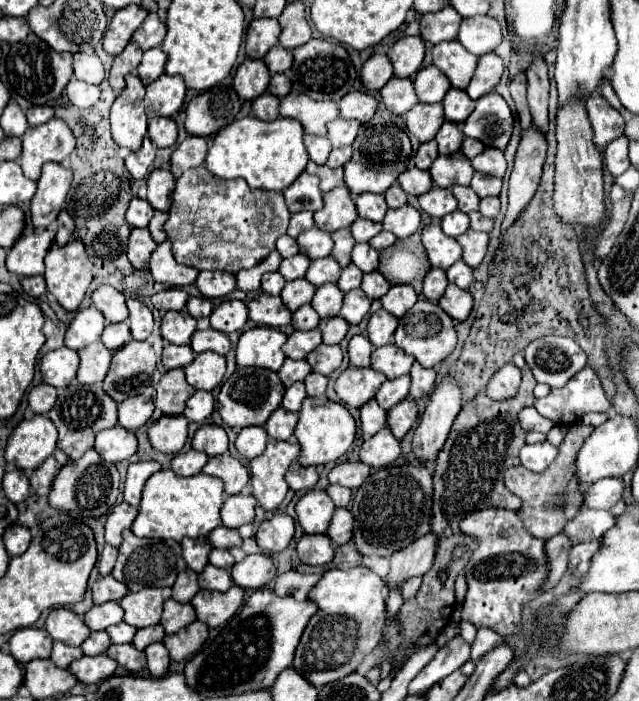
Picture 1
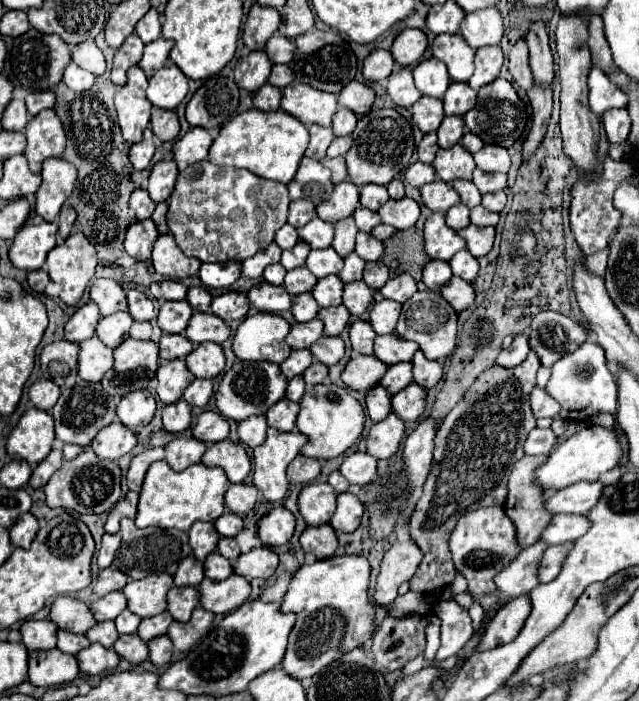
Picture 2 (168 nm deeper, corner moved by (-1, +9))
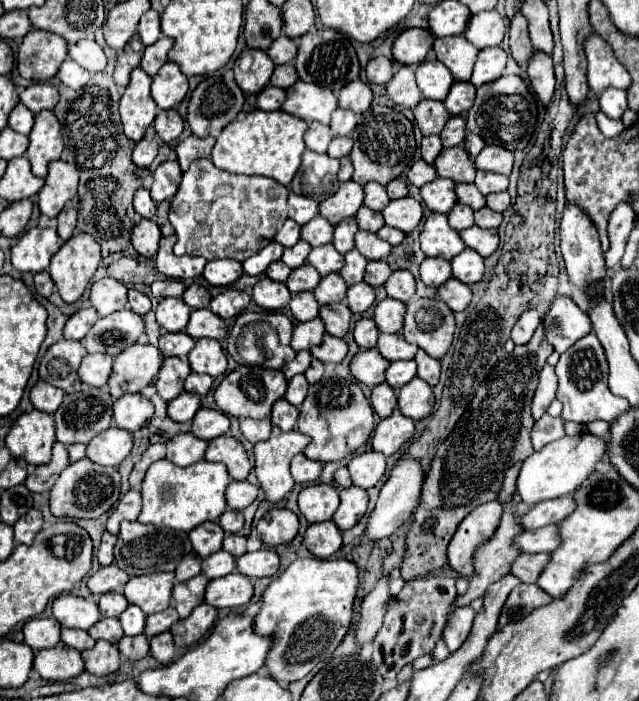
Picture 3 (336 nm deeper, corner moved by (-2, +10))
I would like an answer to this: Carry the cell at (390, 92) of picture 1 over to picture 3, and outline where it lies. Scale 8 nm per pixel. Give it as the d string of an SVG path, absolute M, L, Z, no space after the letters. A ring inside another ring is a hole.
M400 67L394 73L394 77L386 83L386 91L388 91L388 97L400 107L414 109L422 99L422 95L418 93L418 85L416 85L412 67Z

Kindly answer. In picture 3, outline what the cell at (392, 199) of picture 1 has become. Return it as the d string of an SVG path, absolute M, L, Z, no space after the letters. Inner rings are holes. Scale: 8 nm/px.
M402 179L390 181L390 183L386 185L386 189L388 189L388 197L390 197L390 199L400 199L400 197L406 197L406 195L408 195L408 187L406 187L406 183L404 183Z

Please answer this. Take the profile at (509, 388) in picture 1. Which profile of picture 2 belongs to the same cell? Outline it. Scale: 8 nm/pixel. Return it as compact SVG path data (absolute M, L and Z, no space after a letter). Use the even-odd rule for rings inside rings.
M519 334L519 336L515 336L515 342L509 348L501 350L501 354L499 354L495 364L501 366L501 368L515 368L527 358L527 354L529 354L527 334Z

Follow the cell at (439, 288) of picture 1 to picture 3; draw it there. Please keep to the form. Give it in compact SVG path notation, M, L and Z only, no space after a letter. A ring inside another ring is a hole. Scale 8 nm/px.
M424 259L420 265L420 279L428 287L440 287L446 279L452 277L450 261L446 259Z

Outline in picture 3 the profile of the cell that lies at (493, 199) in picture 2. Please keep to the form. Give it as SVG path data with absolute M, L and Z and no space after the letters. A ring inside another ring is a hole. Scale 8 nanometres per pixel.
M506 191L504 193L490 193L490 195L486 195L486 205L492 211L506 211L510 205L510 195Z

